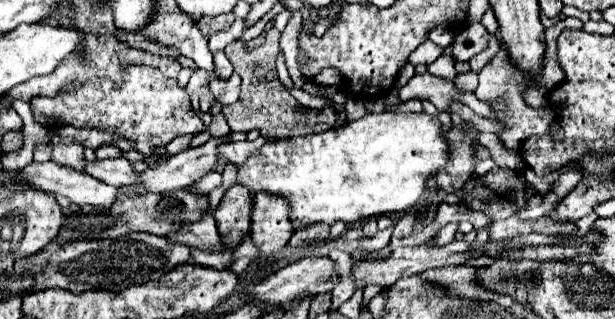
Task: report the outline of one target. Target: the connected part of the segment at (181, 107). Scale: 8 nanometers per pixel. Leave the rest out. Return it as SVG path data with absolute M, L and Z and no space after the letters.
M133 66L133 72L139 72L145 80L123 80L119 88L111 80L95 78L83 84L71 82L67 90L55 98L37 96L31 100L31 110L35 122L41 126L75 126L75 128L97 128L103 132L117 134L135 144L135 150L141 154L151 154L155 148L169 144L173 138L183 134L205 132L207 126L193 112L185 88L179 88L175 80L155 82L155 68Z

